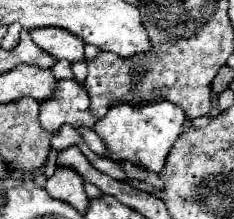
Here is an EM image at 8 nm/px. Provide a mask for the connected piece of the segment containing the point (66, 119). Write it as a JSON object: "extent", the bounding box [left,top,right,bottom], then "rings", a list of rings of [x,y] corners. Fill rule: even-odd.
{"extent":[40,79,96,133],"rings":[[[58,79],[52,97],[40,101],[40,125],[52,133],[56,133],[62,123],[92,127],[96,119],[90,115],[88,105],[90,101],[84,85],[74,79]]]}

